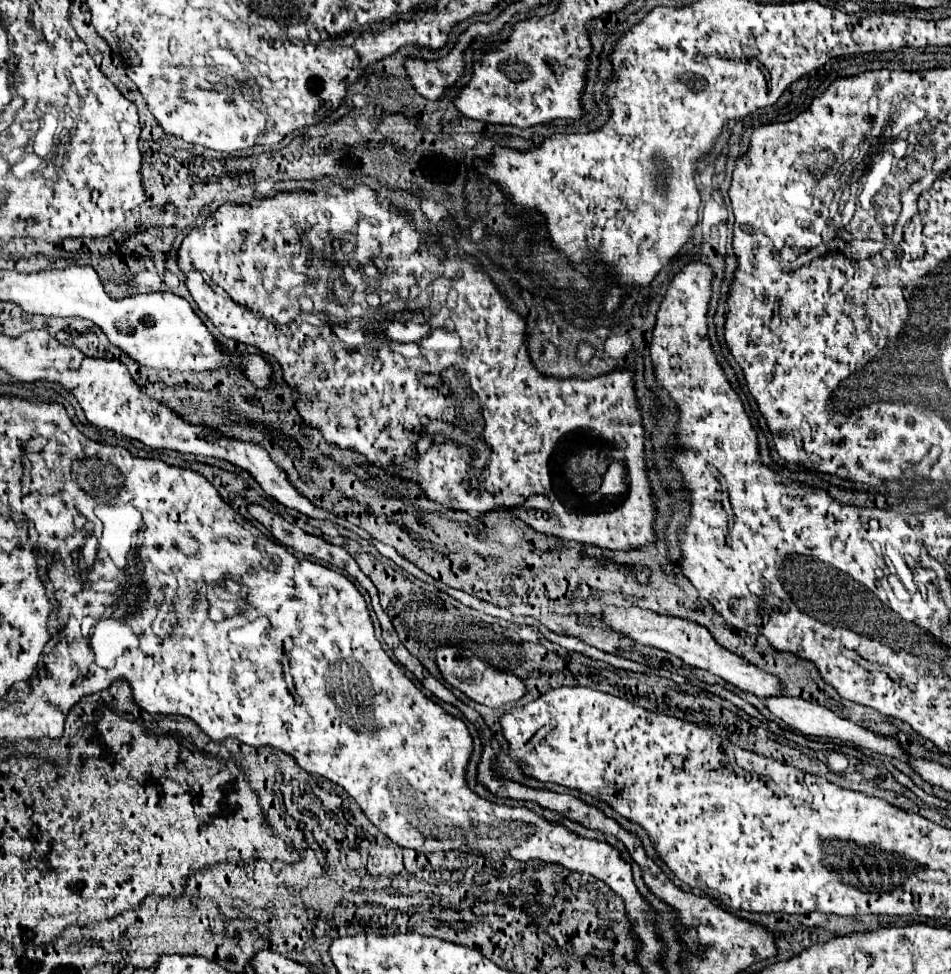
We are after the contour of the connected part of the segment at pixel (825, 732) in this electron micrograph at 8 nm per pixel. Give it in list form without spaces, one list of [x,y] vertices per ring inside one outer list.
[[[784,696],[782,700],[764,700],[764,704],[776,718],[780,718],[782,722],[790,724],[792,728],[796,728],[798,732],[802,732],[806,736],[820,736],[820,738],[850,742],[854,746],[862,746],[862,748],[868,748],[868,750],[874,750],[874,752],[886,754],[890,758],[898,758],[898,760],[906,762],[906,756],[898,756],[898,752],[902,752],[904,748],[898,744],[896,738],[878,736],[874,732],[866,732],[866,728],[862,728],[858,724],[850,724],[848,720],[838,720],[838,716],[834,716],[834,712],[826,712],[826,708],[822,708],[818,704],[810,704],[806,700],[798,700],[798,698],[790,698],[790,696]]]

